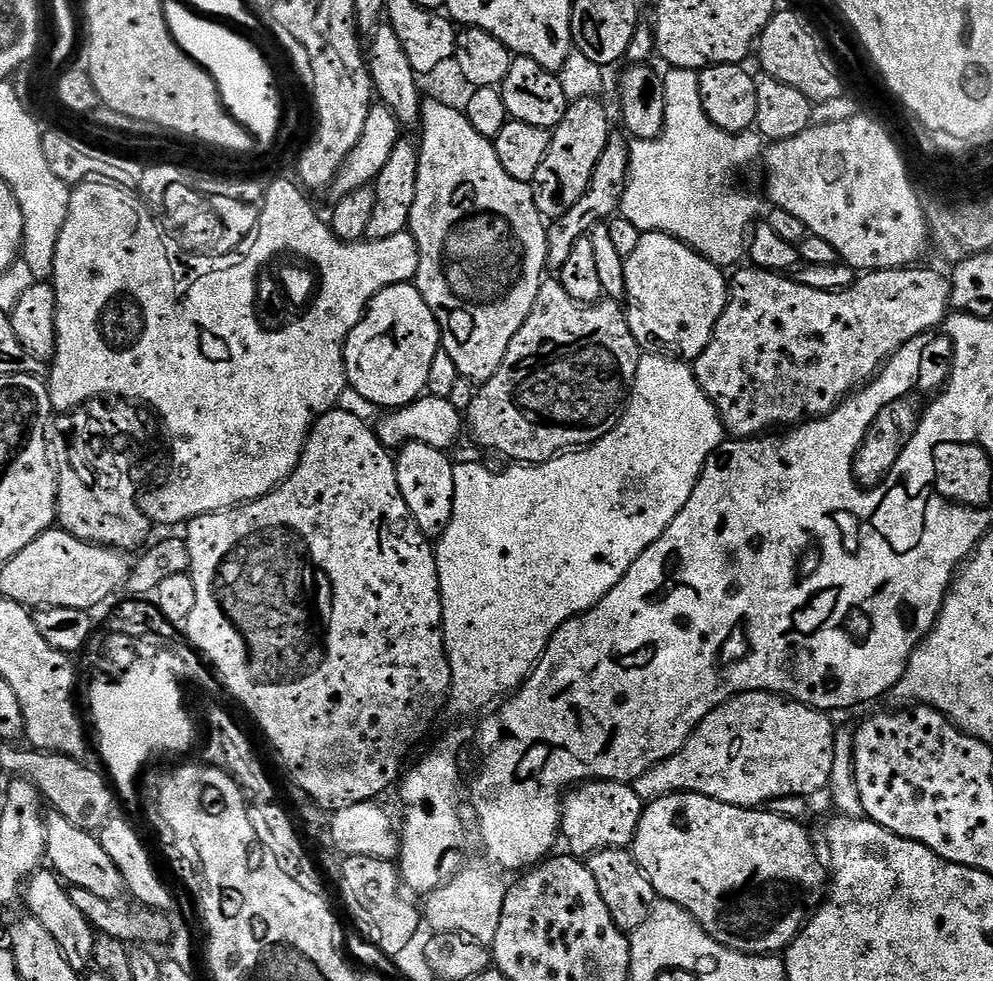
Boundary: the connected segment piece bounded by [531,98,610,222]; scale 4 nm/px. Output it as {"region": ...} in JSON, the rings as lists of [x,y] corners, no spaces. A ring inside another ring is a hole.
{"region":[[[596,98],[571,101],[562,122],[551,129],[550,150],[531,181],[534,202],[545,221],[570,214],[570,210],[578,206],[578,198],[586,194],[590,178],[594,178],[594,166],[598,166],[598,158],[602,158],[602,150],[606,150],[610,135],[608,112],[600,102]]]}

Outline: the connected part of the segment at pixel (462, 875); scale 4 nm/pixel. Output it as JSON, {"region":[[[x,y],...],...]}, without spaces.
{"region":[[[461,870],[443,888],[427,893],[425,900],[428,901],[422,904],[422,916],[433,933],[462,934],[490,946],[494,942],[494,934],[498,934],[505,891],[503,883],[500,885],[496,880],[487,880],[480,872]]]}

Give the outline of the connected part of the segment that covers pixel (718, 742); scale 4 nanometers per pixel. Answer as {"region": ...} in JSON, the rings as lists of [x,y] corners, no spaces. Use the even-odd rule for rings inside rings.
{"region":[[[744,692],[728,700],[702,721],[694,730],[694,734],[669,760],[663,760],[654,766],[642,778],[634,781],[638,798],[651,802],[669,796],[675,792],[693,792],[714,798],[723,804],[739,808],[760,808],[771,805],[772,801],[787,796],[812,798],[829,784],[832,800],[840,813],[847,819],[859,819],[861,798],[852,772],[853,731],[840,729],[837,734],[832,729],[831,715],[819,708],[807,708],[795,700],[787,699],[771,692]]]}

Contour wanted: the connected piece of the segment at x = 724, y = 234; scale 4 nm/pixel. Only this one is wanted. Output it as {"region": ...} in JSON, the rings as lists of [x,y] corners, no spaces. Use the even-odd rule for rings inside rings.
{"region":[[[669,67],[667,71],[668,97],[664,129],[658,139],[637,140],[629,147],[628,185],[618,212],[640,233],[665,232],[666,235],[691,247],[698,255],[704,256],[721,270],[728,270],[741,263],[739,260],[745,255],[746,241],[754,225],[761,219],[759,198],[752,192],[743,192],[736,185],[736,179],[743,168],[748,168],[755,160],[757,163],[761,159],[762,144],[755,135],[733,135],[710,122],[706,110],[702,110],[702,98],[698,90],[699,71],[673,67]]]}

